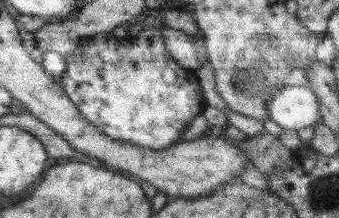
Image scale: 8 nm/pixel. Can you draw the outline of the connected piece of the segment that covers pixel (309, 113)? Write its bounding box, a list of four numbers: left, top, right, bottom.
[266,87,322,130]

